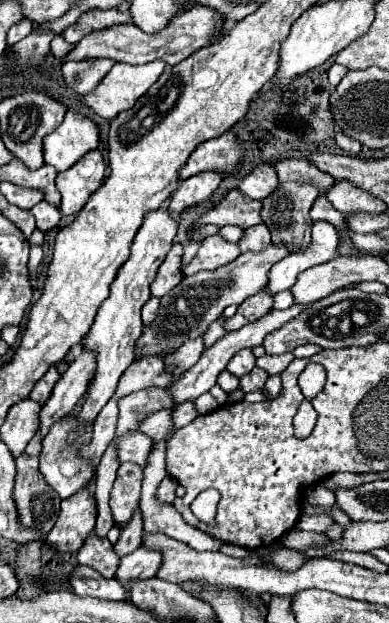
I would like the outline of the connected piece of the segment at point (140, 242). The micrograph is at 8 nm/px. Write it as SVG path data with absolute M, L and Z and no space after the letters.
M159 208L157 212L149 214L133 240L129 260L119 268L117 278L111 282L111 294L101 304L101 308L95 316L95 322L83 340L83 346L97 354L97 372L85 394L85 402L81 404L81 420L97 418L101 408L113 396L113 390L117 388L121 374L133 362L133 344L135 344L137 336L141 336L141 328L143 328L141 308L151 296L149 286L155 280L155 274L157 274L161 262L165 260L169 248L173 246L175 234L177 234L177 224L165 208Z

